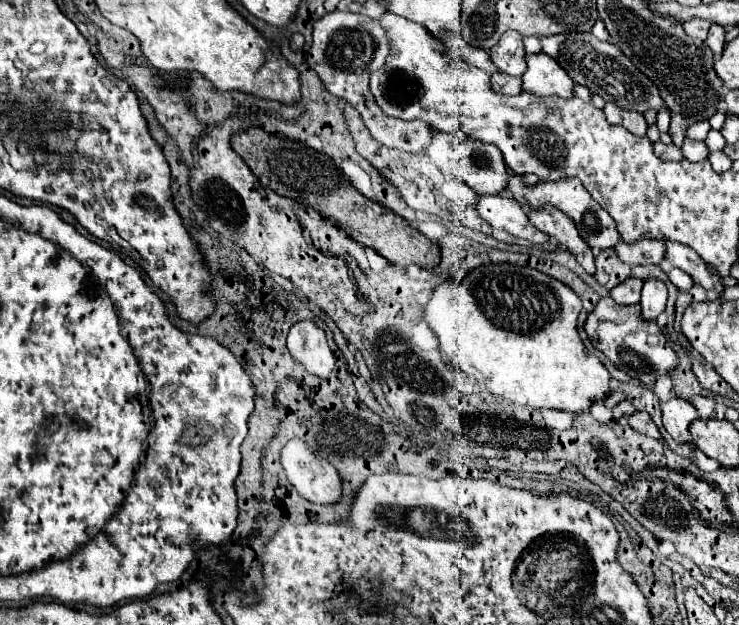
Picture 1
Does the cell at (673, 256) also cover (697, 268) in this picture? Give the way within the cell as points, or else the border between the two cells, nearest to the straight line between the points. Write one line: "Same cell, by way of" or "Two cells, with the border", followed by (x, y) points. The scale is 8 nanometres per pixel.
Same cell, by way of (685, 264)

